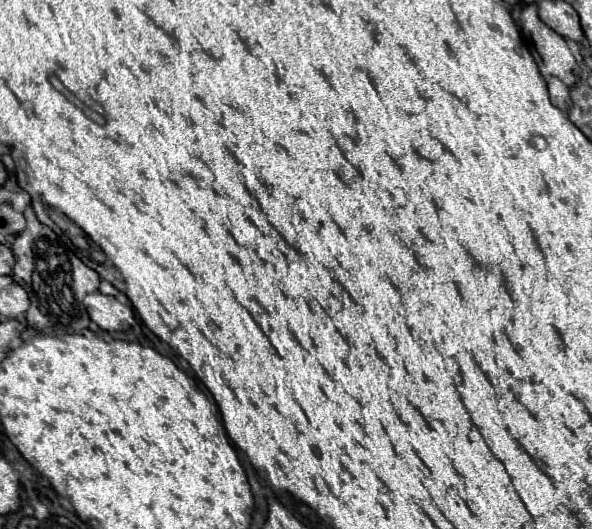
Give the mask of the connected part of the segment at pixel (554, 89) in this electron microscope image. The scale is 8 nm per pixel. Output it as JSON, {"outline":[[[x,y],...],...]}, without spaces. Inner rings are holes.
{"outline":[[[547,78],[547,92],[553,106],[557,106],[561,112],[569,112],[569,106],[573,106],[569,98],[569,90],[559,78]]]}

